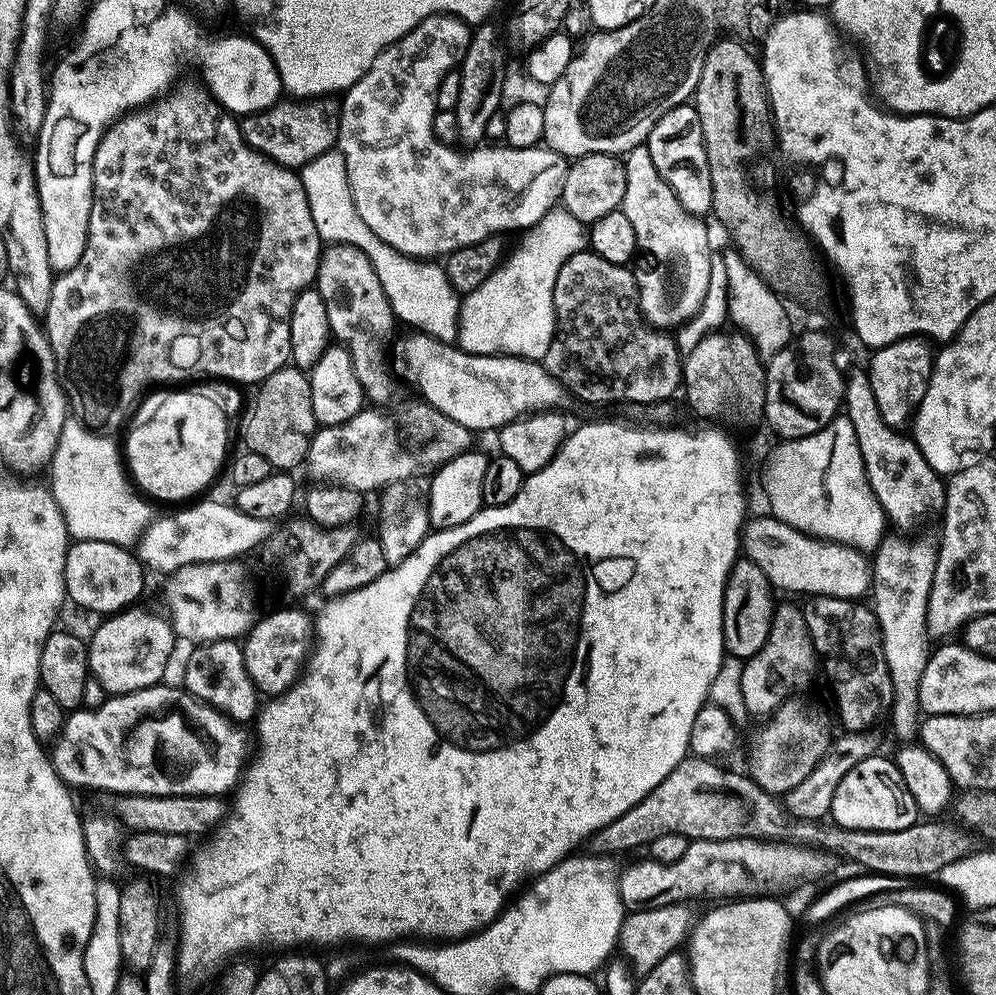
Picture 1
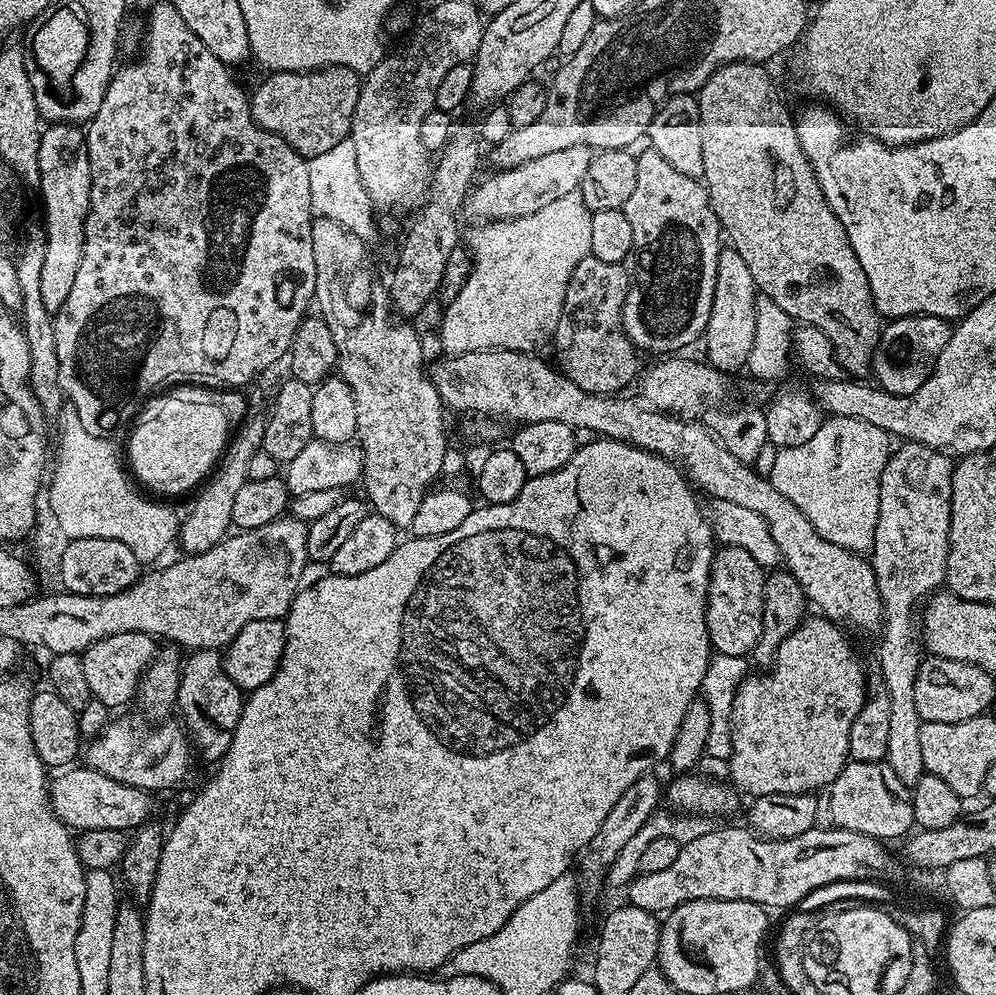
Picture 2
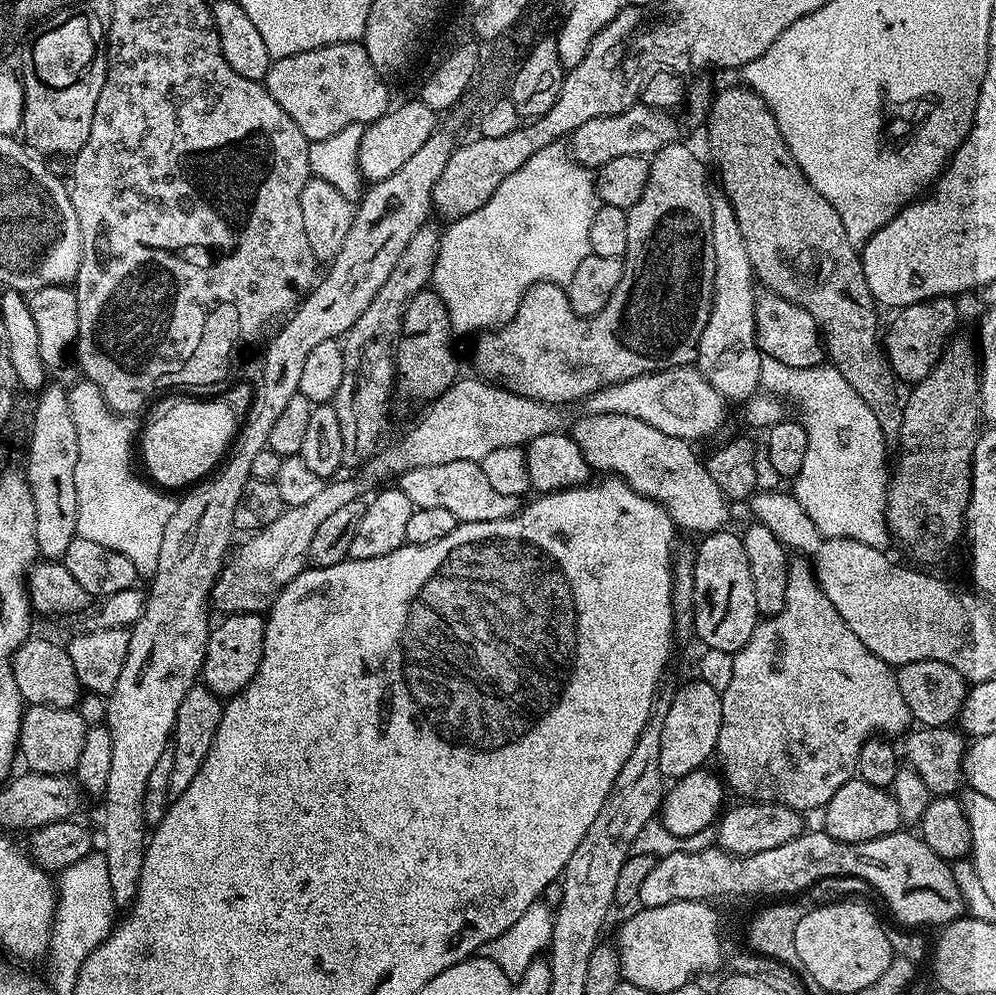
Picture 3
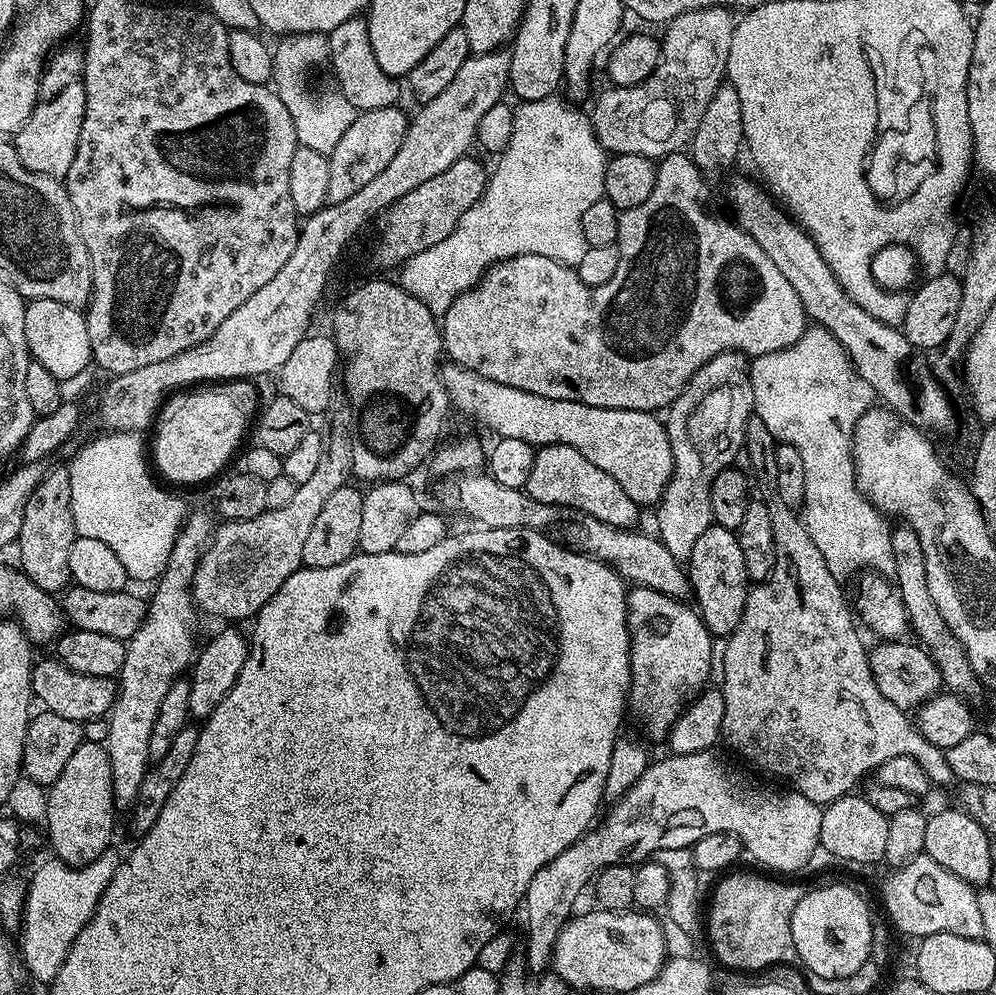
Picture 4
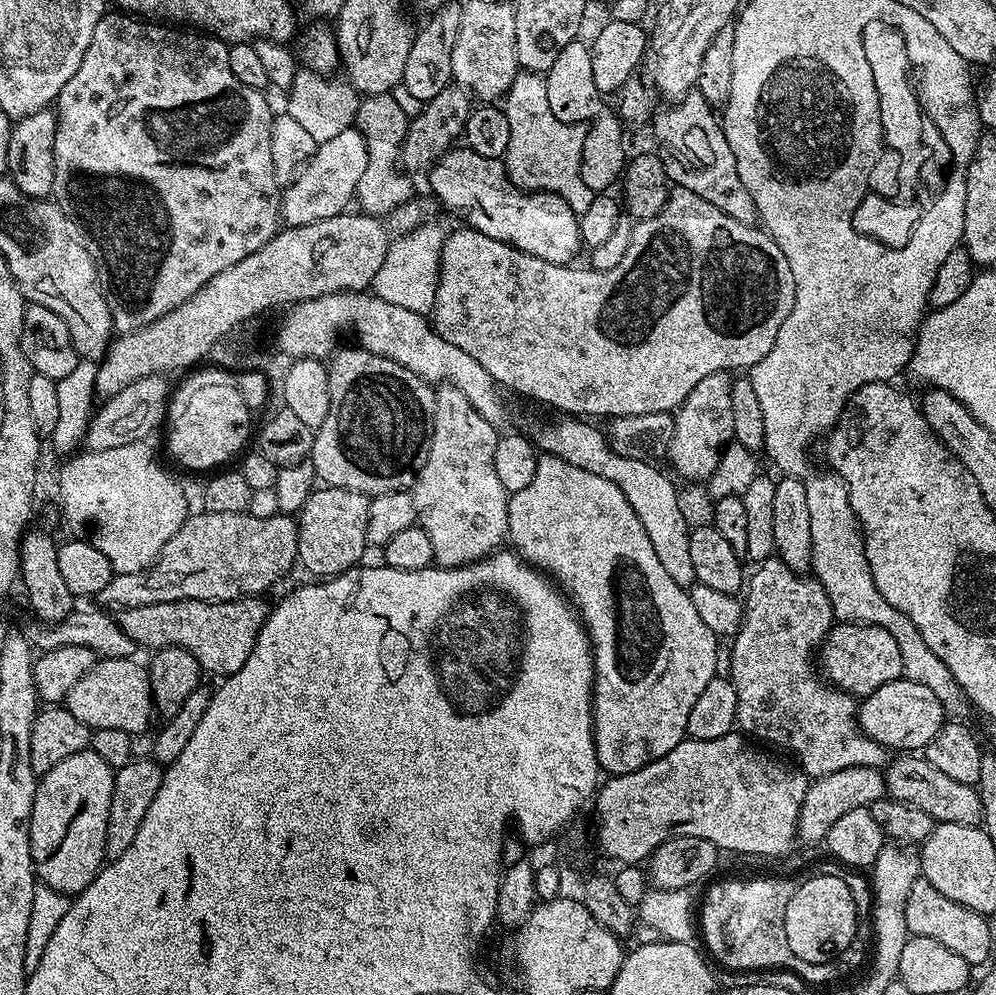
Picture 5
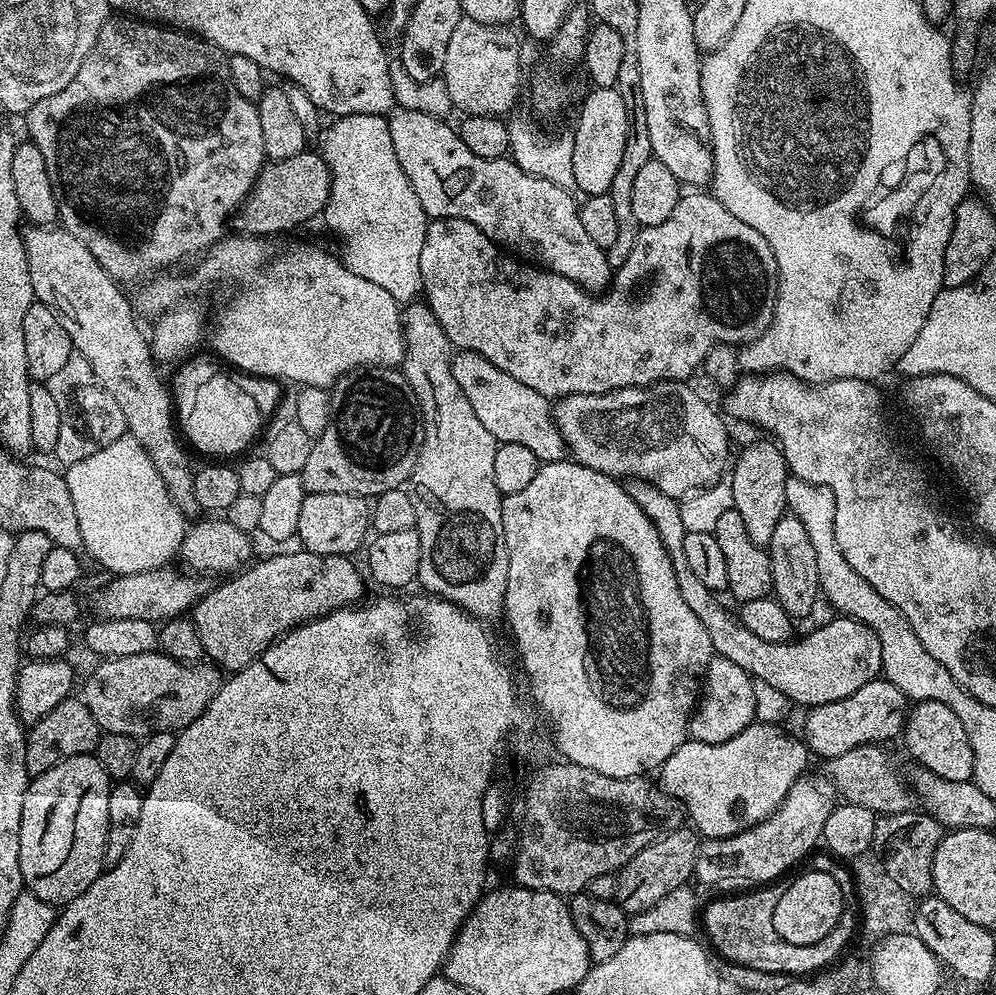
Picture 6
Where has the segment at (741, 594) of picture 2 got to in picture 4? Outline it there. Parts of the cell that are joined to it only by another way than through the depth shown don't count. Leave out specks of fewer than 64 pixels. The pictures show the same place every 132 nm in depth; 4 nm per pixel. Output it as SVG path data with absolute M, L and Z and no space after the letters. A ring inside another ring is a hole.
M714 522L698 538L694 550L686 562L688 579L692 581L695 607L704 625L716 638L727 638L742 622L742 610L746 606L750 581L746 574L746 562L742 559L742 546L736 532Z

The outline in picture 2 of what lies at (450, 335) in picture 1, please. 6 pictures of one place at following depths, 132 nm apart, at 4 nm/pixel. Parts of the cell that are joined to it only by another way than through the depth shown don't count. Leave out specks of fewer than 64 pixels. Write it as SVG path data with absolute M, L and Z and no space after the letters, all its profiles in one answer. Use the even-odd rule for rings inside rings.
M352 139L338 142L326 150L326 154L318 154L308 160L310 170L310 202L316 216L325 216L340 226L346 226L358 238L372 242L376 236L376 222L372 218L374 209L370 194L366 194L366 186L362 186L362 174L358 174L358 153L354 150Z

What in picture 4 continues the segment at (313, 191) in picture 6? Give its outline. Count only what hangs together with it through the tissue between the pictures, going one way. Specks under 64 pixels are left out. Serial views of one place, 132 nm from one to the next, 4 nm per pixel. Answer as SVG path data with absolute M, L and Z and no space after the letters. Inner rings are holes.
M400 106L379 108L369 112L360 112L356 121L342 134L338 146L330 153L330 186L328 187L328 203L343 202L350 194L358 194L366 182L374 182L382 170L386 170L398 154L398 146L402 146L402 138L406 138L409 113L404 113Z

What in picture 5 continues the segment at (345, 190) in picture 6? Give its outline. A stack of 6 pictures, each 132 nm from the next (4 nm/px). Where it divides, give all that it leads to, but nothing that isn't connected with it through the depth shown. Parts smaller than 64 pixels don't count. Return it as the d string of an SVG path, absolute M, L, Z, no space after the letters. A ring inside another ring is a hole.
M387 92L363 97L360 101L355 127L364 135L368 161L362 180L356 187L354 200L359 211L369 216L387 217L398 205L413 199L412 184L400 165L400 148L404 145L409 123L406 110L402 110L402 106L398 106L398 102L394 102L394 98ZM421 226L410 233L397 235L393 239L382 262L382 270L374 274L371 287L374 295L382 298L382 302L390 302L390 306L402 306L406 310L414 310L423 316L431 313L440 277L440 251L446 235L445 229L432 227Z

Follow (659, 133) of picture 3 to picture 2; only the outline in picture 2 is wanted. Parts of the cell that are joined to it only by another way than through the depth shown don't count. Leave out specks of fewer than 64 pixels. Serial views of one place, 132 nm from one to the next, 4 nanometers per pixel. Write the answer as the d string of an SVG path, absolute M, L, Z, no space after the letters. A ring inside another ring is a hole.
M579 144L569 146L567 150L554 150L554 154L546 154L542 158L530 158L530 162L522 162L522 166L493 171L493 176L486 177L482 182L480 180L469 191L466 212L476 222L513 220L534 214L534 210L550 206L554 198L562 198L562 194L577 191L582 182L582 174L586 174L586 166L590 166L593 155L593 149Z

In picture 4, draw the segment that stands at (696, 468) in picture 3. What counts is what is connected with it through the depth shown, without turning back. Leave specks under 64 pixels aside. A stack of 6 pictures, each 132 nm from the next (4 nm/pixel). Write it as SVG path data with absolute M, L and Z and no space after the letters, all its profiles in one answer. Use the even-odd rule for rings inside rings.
M445 363L440 369L440 377L446 386L446 394L453 409L458 408L468 416L473 416L480 424L485 424L497 437L522 438L522 442L533 446L561 444L574 446L582 458L594 462L598 470L606 470L630 494L630 498L638 506L644 504L659 505L664 491L672 480L674 458L670 450L670 438L665 421L659 415L642 410L610 410L602 406L586 406L582 402L563 400L562 398L542 398L542 394L530 394L526 390L518 390L514 386L502 386L502 382L487 380L461 366L461 364Z

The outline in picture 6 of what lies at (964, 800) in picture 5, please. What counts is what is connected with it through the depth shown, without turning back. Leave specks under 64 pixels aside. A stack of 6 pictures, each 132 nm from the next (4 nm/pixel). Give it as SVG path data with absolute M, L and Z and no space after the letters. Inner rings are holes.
M863 744L854 750L846 750L846 754L825 759L823 764L824 772L828 775L827 783L843 803L866 806L866 810L881 816L913 811L913 789L906 783L905 777L903 780L896 773L891 758L883 752L884 750L883 747L874 744Z

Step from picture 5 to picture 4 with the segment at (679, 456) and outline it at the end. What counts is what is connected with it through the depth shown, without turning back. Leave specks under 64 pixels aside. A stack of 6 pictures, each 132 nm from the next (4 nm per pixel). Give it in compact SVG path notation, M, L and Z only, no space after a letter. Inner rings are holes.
M723 352L710 358L706 366L702 366L693 374L679 398L666 409L666 427L674 466L672 480L655 509L655 531L658 533L658 539L666 546L666 550L670 550L676 561L688 561L699 536L714 522L710 510L710 485L722 470L737 463L736 455L741 455L746 422L754 415L754 390L748 373L749 367L749 357L742 352Z

